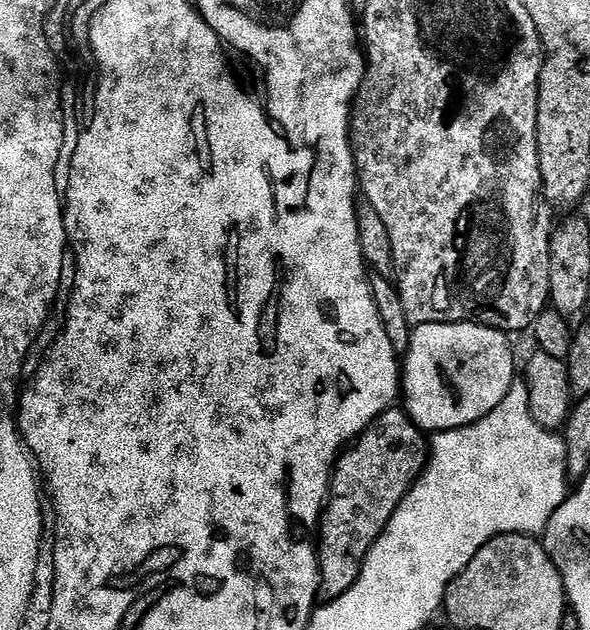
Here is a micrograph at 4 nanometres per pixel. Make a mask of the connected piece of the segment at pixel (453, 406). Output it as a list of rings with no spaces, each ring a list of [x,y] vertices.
[[[432,322],[413,326],[409,348],[403,354],[403,409],[411,421],[423,432],[436,432],[463,428],[487,416],[507,396],[515,380],[509,338],[506,331],[482,326],[480,322]]]

